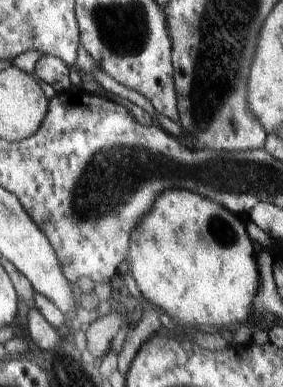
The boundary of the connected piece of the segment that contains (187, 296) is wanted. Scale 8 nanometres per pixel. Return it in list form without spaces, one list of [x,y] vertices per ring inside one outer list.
[[[179,188],[165,191],[165,193],[159,195],[159,199],[155,201],[155,207],[151,209],[151,213],[145,215],[143,223],[131,233],[131,247],[128,249],[128,259],[131,259],[130,269],[139,291],[141,291],[147,301],[151,301],[151,303],[157,305],[159,309],[163,309],[167,315],[175,317],[175,319],[180,319],[187,323],[187,325],[202,325],[202,327],[207,330],[216,331],[219,329],[233,329],[243,322],[249,323],[253,319],[254,299],[260,289],[260,277],[253,240],[249,234],[247,234],[245,226],[246,223],[244,223],[239,216],[236,216],[227,208],[198,193]]]

